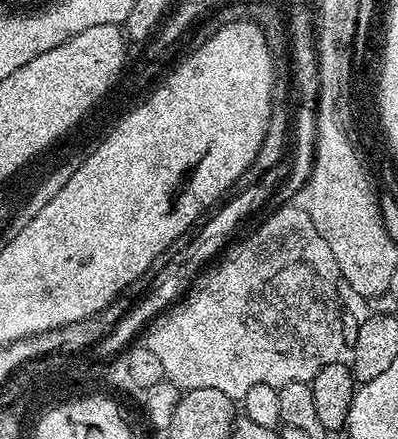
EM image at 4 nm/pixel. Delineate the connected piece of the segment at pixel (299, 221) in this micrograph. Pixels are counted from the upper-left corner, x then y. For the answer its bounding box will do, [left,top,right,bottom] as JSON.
[145,203,344,399]

